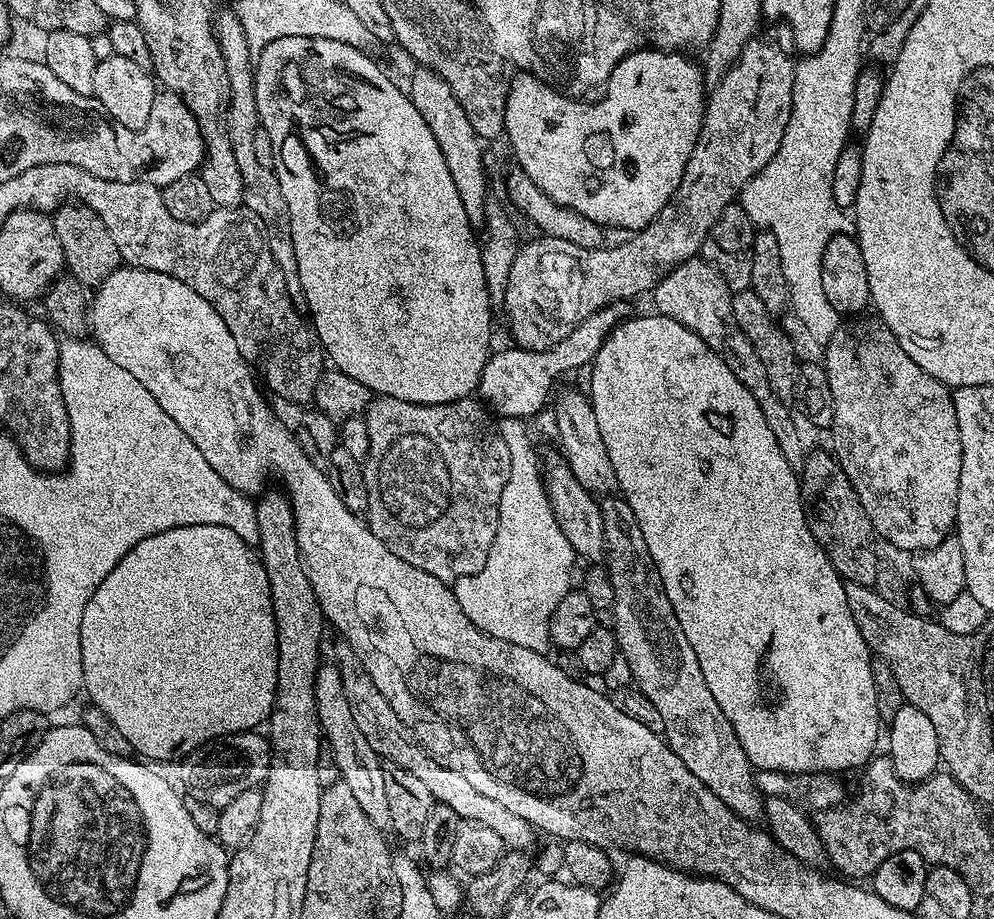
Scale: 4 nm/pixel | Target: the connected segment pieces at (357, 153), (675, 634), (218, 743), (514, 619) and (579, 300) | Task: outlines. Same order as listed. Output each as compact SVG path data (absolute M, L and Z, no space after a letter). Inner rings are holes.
M287 36L259 49L258 59L254 64L260 127L268 135L272 149L276 151L274 171L290 210L294 258L300 279L299 291L304 292L304 300L308 303L307 315L312 327L316 329L316 336L324 347L327 359L336 363L333 364L335 371L362 382L362 386L366 386L376 396L398 398L402 402L449 404L455 400L466 400L479 389L480 375L494 348L494 300L488 294L488 283L482 266L482 244L479 239L476 241L477 229L473 228L470 218L466 216L466 206L462 206L458 186L454 186L446 158L442 158L442 149L434 134L430 134L426 118L422 118L407 91L403 87L399 88L368 55L367 51L346 42Z
M608 498L603 501L600 513L608 543L606 567L614 586L614 606L610 614L612 618L616 618L614 631L619 655L629 663L632 684L653 703L664 719L662 735L674 754L678 754L678 758L686 762L686 770L690 770L690 774L694 774L698 782L718 794L718 798L726 802L734 814L738 814L743 820L756 822L766 812L766 800L760 791L757 773L746 756L746 750L742 748L742 742L738 742L738 734L734 734L734 726L730 726L730 718L722 714L722 706L718 706L714 694L710 694L710 686L706 686L702 666L698 666L698 654L694 654L694 646L690 646L690 638L686 638L686 630L682 630L682 622L678 622L678 614L674 614L670 598L666 598L662 578L658 574L654 558L650 558L650 546L646 546L646 538L634 510L623 498Z
M259 731L235 732L229 736L220 736L209 740L201 748L193 750L189 756L183 757L180 772L184 775L187 795L198 798L198 802L206 802L217 810L224 808L238 794L251 788L259 789L272 765L272 745L267 735Z
M516 422L511 426L513 428L500 428L510 450L510 478L506 490L502 490L500 525L494 546L486 558L486 566L482 566L478 574L455 580L454 591L462 614L466 614L474 626L502 638L502 642L514 642L514 646L547 653L552 644L550 618L558 602L562 602L573 587L572 567L578 564L578 557L556 521L544 486L542 460L539 455L536 457L536 448L523 428L525 425Z
M541 235L540 240L528 241L521 247L515 256L514 264L510 268L510 278L507 279L507 288L502 297L502 303L512 314L512 334L515 345L530 351L546 351L562 342L590 312L605 303L604 292L600 287L604 284L604 264L599 260L597 249L574 246L574 242L566 242L563 238ZM540 288L557 288L560 293L548 300L549 308L540 304ZM569 288L572 293L567 296L564 291Z

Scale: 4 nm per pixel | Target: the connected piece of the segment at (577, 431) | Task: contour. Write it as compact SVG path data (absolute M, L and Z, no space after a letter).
M568 386L568 389L558 396L555 397L556 428L560 434L559 447L564 459L567 460L574 478L578 478L578 482L582 482L582 486L586 486L588 492L597 498L611 497L618 488L616 476L609 451L602 442L597 415L594 414L589 397L583 396L575 386Z

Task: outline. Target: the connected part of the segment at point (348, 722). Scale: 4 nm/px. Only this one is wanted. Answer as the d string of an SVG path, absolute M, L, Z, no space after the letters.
M321 663L314 682L314 696L318 706L320 731L326 746L334 754L334 762L338 762L340 780L346 786L350 786L350 791L354 794L354 798L358 798L362 810L366 810L366 818L370 818L370 822L374 822L374 826L378 826L381 830L387 829L392 819L390 806L386 803L384 764L370 746L370 742L366 742L362 730L358 730L358 722L354 722L348 695L342 686L342 674L335 663Z

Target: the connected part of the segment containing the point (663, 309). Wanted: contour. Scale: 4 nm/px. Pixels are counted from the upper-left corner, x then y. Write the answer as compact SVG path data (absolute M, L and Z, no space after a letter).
M693 258L671 268L660 279L654 289L655 311L659 315L669 316L670 319L680 320L682 326L694 330L707 344L711 344L714 351L720 353L726 366L734 370L734 378L738 378L738 382L742 382L742 386L746 386L746 390L754 394L758 406L762 406L762 414L766 414L766 422L770 422L770 430L774 430L774 438L778 438L778 446L782 454L786 454L786 462L790 462L792 468L803 469L806 447L804 448L804 440L800 437L800 428L796 425L791 410L783 404L785 401L772 393L772 380L768 377L769 365L761 358L750 338L742 334L732 313L733 295L732 289L711 262L703 258Z

